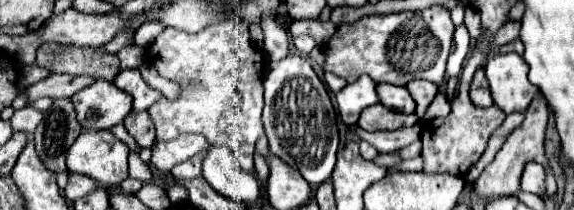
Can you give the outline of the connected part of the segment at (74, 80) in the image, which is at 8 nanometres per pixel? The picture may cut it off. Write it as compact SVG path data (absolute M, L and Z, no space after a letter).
M48 75L44 81L38 81L36 85L30 85L24 93L28 95L28 105L32 105L40 97L50 99L62 99L72 97L74 93L82 91L94 83L92 77L72 77L72 75Z

